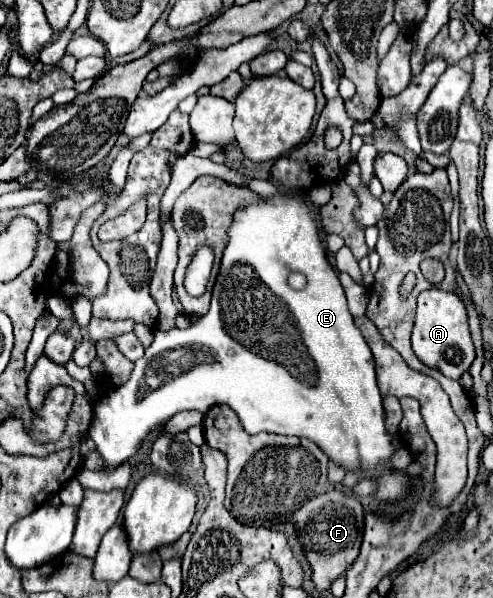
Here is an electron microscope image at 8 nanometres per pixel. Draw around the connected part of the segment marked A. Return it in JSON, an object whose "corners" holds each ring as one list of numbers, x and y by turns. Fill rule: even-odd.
{"corners":[[432,287,418,295,412,349,422,363,426,363,432,369,438,369,450,379,460,379,462,373,470,369,472,361,476,359,476,351,470,335,466,307,454,293]]}

